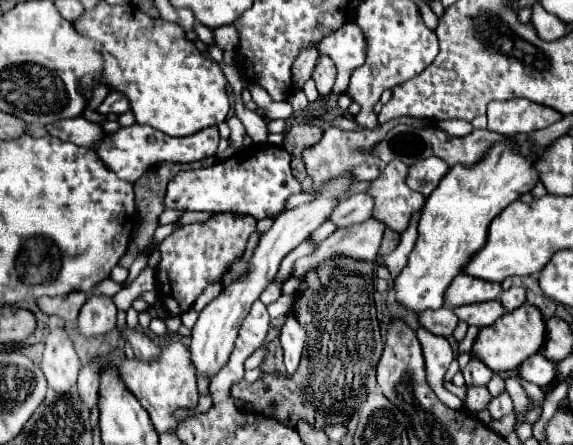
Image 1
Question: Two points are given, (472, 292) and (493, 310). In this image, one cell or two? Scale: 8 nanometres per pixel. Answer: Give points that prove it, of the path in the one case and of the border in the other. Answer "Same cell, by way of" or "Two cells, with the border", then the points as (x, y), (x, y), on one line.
Two cells, with the border (453, 308), (457, 308), (463, 305), (479, 304), (499, 299)

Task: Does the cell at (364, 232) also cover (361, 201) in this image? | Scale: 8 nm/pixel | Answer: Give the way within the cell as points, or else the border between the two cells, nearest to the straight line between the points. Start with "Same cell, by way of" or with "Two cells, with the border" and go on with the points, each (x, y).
Two cells, with the border (336, 229), (349, 228), (358, 225), (359, 223), (367, 222), (371, 218)

